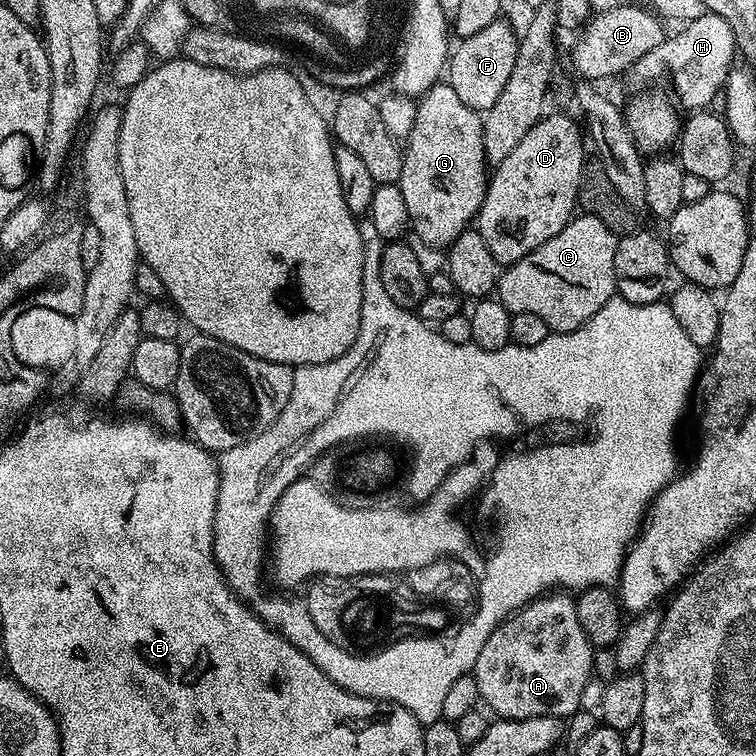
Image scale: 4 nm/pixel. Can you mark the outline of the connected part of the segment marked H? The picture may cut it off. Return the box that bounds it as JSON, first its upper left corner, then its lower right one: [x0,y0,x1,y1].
[631,14,738,110]

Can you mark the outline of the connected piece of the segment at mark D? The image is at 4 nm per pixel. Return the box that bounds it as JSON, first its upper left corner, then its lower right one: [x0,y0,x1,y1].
[474,112,586,265]

